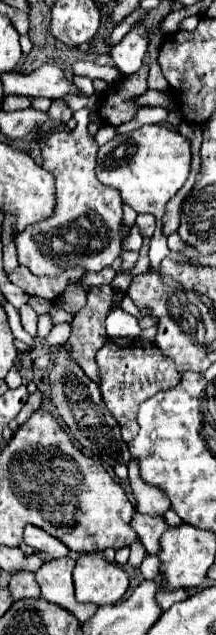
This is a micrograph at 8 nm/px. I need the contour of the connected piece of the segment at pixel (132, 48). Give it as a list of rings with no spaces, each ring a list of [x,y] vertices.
[[[133,28],[125,38],[111,50],[111,58],[121,74],[131,76],[135,74],[141,64],[143,56],[147,52],[147,40],[143,36],[143,28]]]

